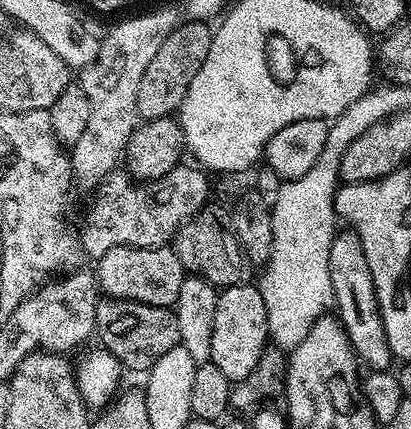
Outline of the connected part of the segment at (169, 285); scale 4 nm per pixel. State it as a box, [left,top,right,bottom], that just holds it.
[97,247,185,309]

